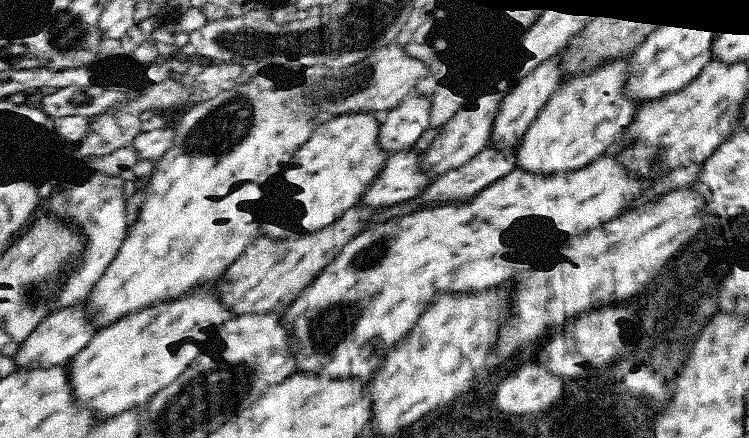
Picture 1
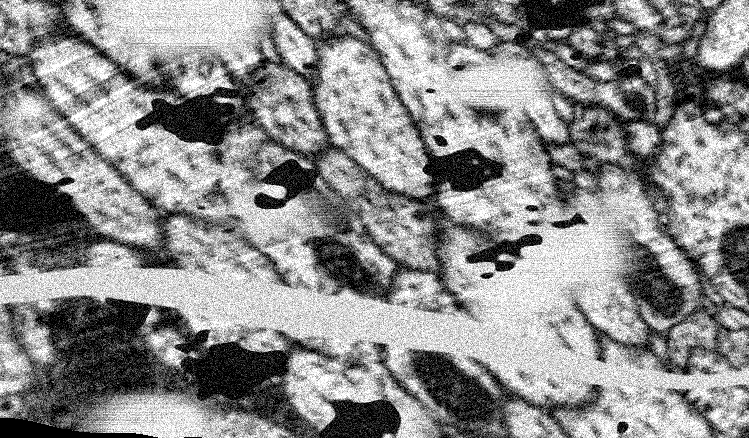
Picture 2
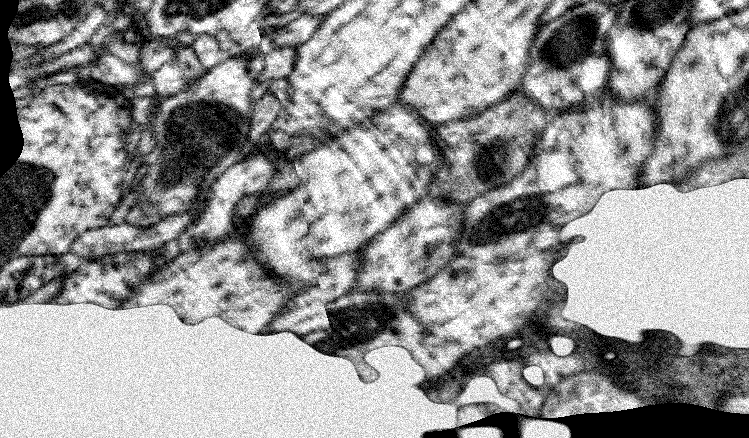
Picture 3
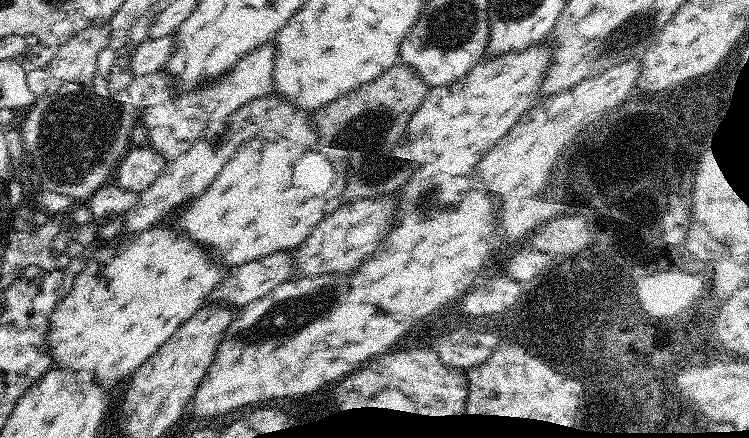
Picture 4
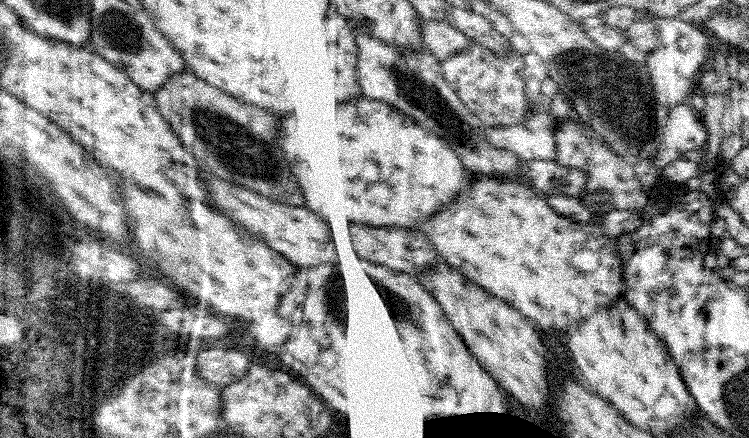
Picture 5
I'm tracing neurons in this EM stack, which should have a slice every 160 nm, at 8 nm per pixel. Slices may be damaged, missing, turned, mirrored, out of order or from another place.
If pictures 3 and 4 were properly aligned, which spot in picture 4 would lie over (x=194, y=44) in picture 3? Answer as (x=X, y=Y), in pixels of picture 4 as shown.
(x=26, y=38)

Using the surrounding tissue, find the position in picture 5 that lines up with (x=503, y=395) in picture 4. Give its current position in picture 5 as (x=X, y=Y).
(x=171, y=420)

